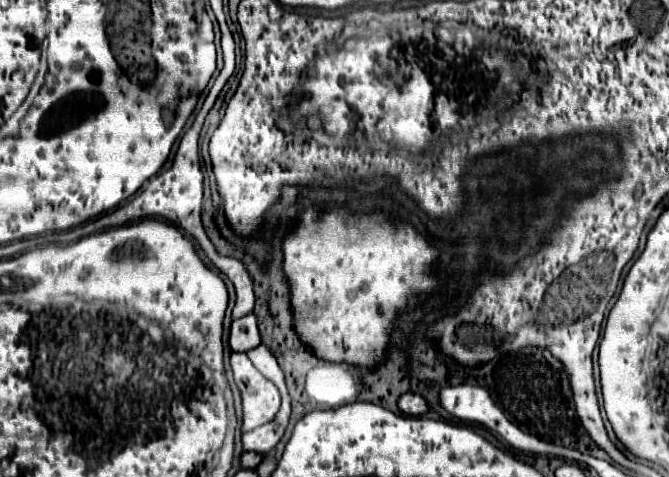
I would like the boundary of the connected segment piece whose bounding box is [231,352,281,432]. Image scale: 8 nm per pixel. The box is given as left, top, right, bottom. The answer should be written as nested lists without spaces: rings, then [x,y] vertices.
[[[245,352],[231,354],[231,368],[243,398],[243,432],[273,420],[281,404],[277,386],[251,364]]]

